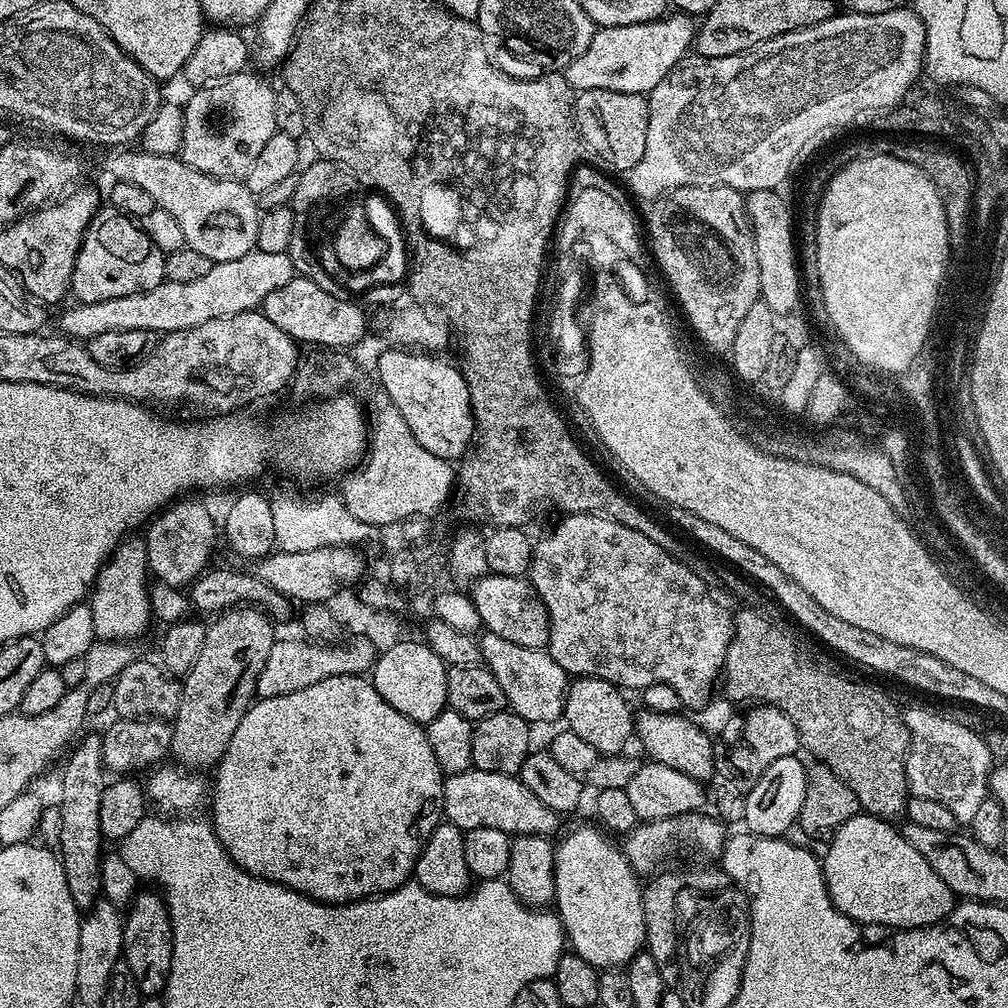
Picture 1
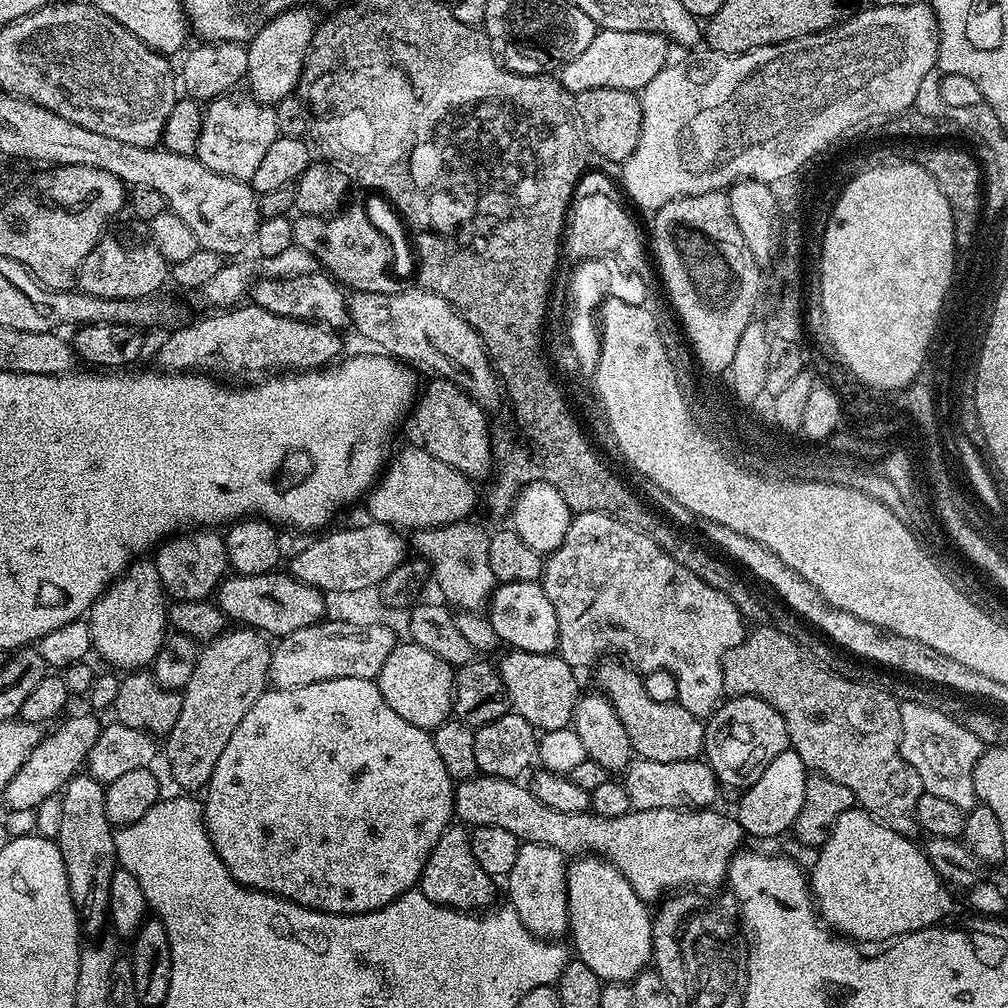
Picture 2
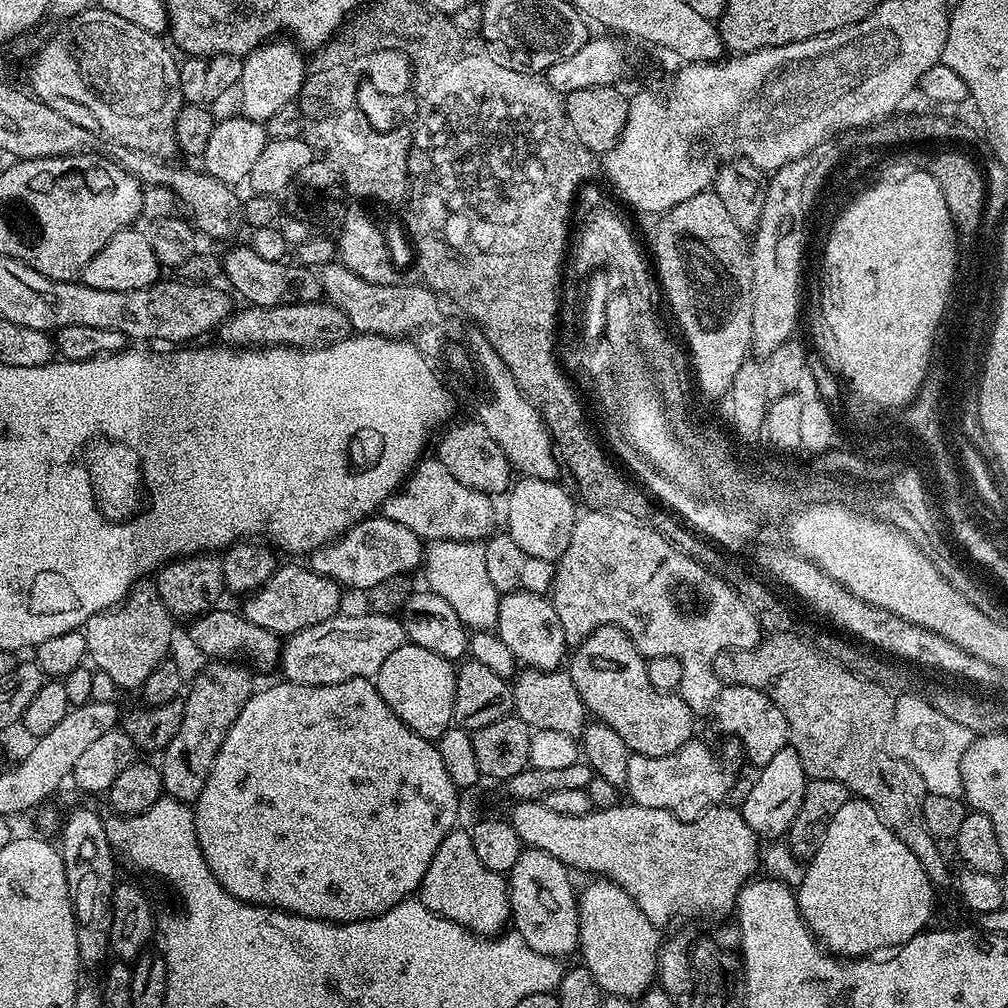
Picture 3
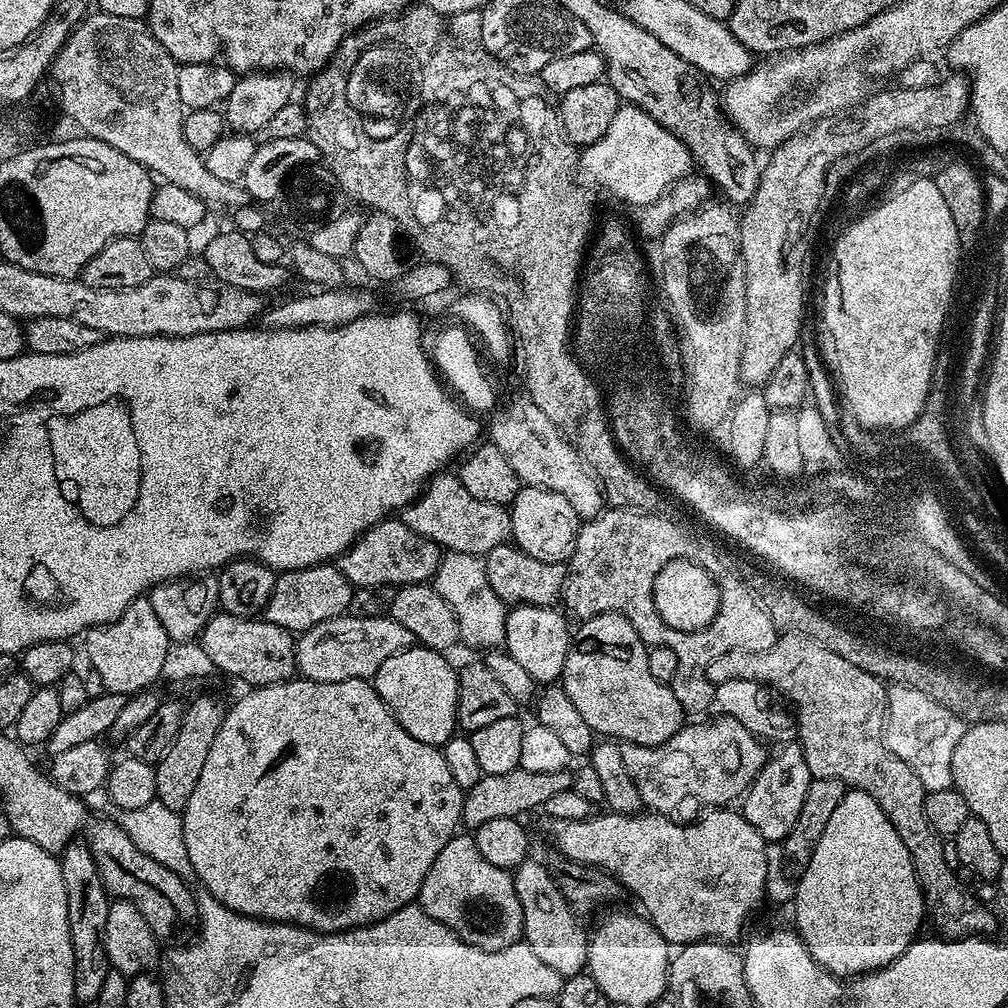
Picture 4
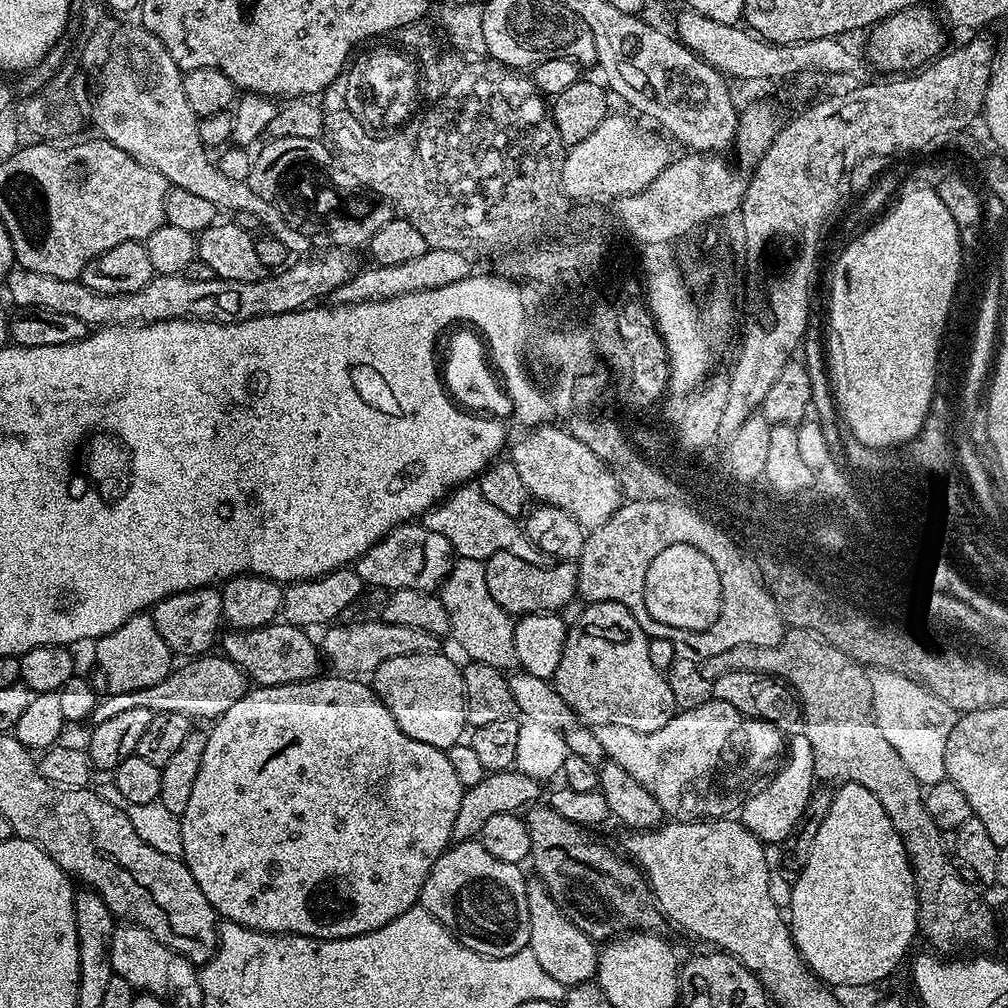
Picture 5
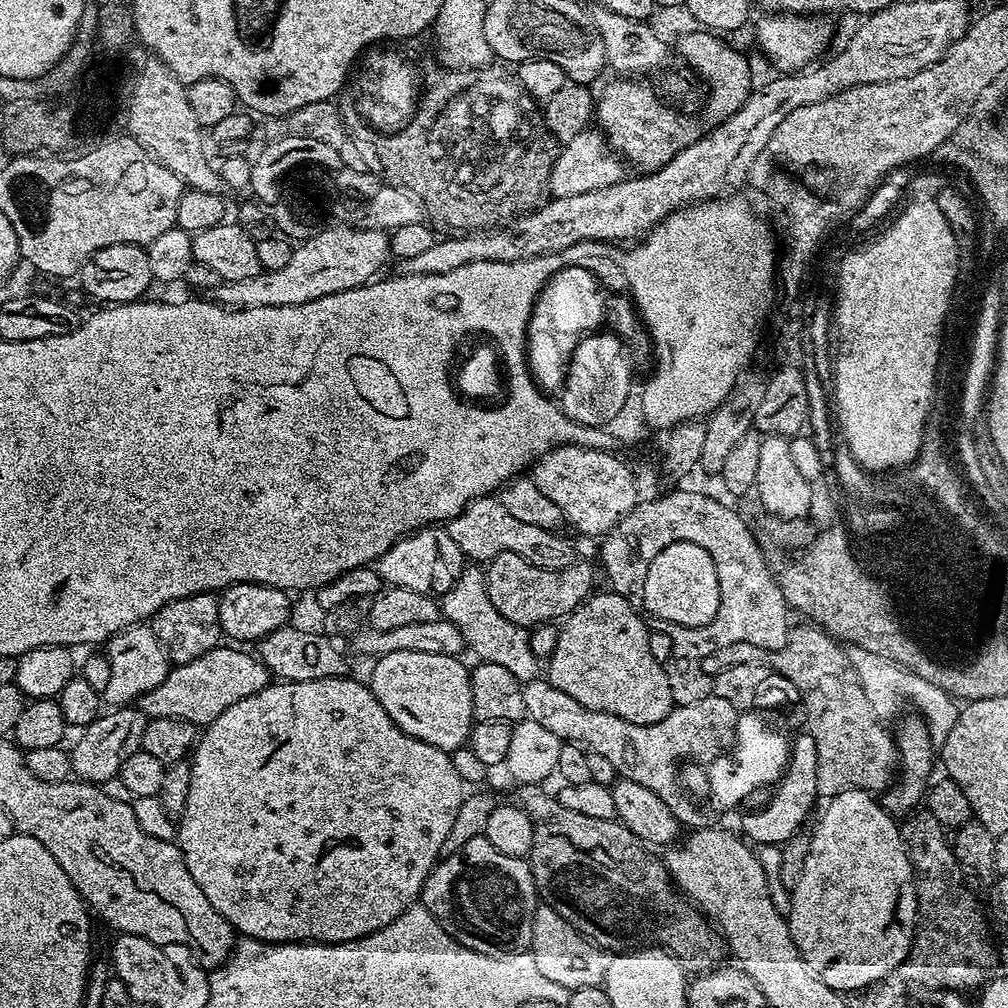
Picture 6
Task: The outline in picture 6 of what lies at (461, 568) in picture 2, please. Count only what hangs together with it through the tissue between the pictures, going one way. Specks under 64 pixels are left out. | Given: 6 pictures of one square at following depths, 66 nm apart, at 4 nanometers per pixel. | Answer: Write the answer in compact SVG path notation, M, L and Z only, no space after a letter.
M480 566L465 567L464 573L457 578L454 586L439 597L438 603L443 619L451 621L460 628L465 645L483 662L494 662L498 666L506 666L514 678L522 682L537 679L542 672L541 657L536 656L531 648L529 629L519 628L514 622L502 618L498 610L494 610L494 602L490 602L490 594L486 590L485 569Z

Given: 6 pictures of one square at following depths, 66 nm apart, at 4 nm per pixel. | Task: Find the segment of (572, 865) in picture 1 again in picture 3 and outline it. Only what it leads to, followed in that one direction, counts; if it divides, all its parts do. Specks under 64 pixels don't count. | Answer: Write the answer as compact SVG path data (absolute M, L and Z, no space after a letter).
M607 878L593 879L593 884L588 884L578 892L578 903L580 905L580 947L578 949L579 955L584 955L582 960L583 967L590 970L590 974L594 974L594 978L598 982L601 992L610 996L630 996L639 998L653 987L654 981L658 976L658 961L660 958L660 946L662 943L662 936L659 936L657 925L650 922L650 918L646 918L646 914L642 914L642 910L638 910L638 906L634 902L634 898L630 898L630 894L626 894L626 890L622 890L616 885L616 881Z

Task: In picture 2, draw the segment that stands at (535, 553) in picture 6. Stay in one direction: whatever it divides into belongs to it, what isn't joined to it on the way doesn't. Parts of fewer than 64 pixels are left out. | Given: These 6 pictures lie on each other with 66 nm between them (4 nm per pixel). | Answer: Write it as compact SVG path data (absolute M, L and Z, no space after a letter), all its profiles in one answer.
M423 446L415 447L402 449L396 457L393 455L386 470L381 471L376 483L372 485L366 496L368 512L372 515L369 517L377 524L387 524L397 530L442 528L453 526L452 524L458 523L459 520L466 519L476 508L477 485L458 470L446 466L446 462L438 462L438 458L431 456Z

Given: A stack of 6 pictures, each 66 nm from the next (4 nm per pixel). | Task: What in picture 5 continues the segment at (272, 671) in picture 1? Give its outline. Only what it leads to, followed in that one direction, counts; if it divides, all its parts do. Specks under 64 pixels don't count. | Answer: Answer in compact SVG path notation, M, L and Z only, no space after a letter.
M383 619L361 624L337 623L332 627L327 629L329 632L324 637L319 637L318 647L323 659L332 663L331 671L336 674L371 674L390 658L402 658L406 654L430 654L440 652L442 648L439 636L426 630L414 630L414 626L385 624Z

